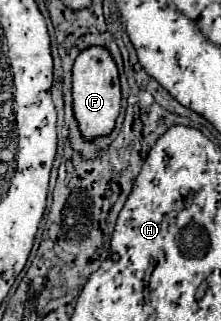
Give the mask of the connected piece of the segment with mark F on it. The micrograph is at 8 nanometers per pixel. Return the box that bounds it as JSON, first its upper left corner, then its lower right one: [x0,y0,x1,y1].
[72,47,120,141]

